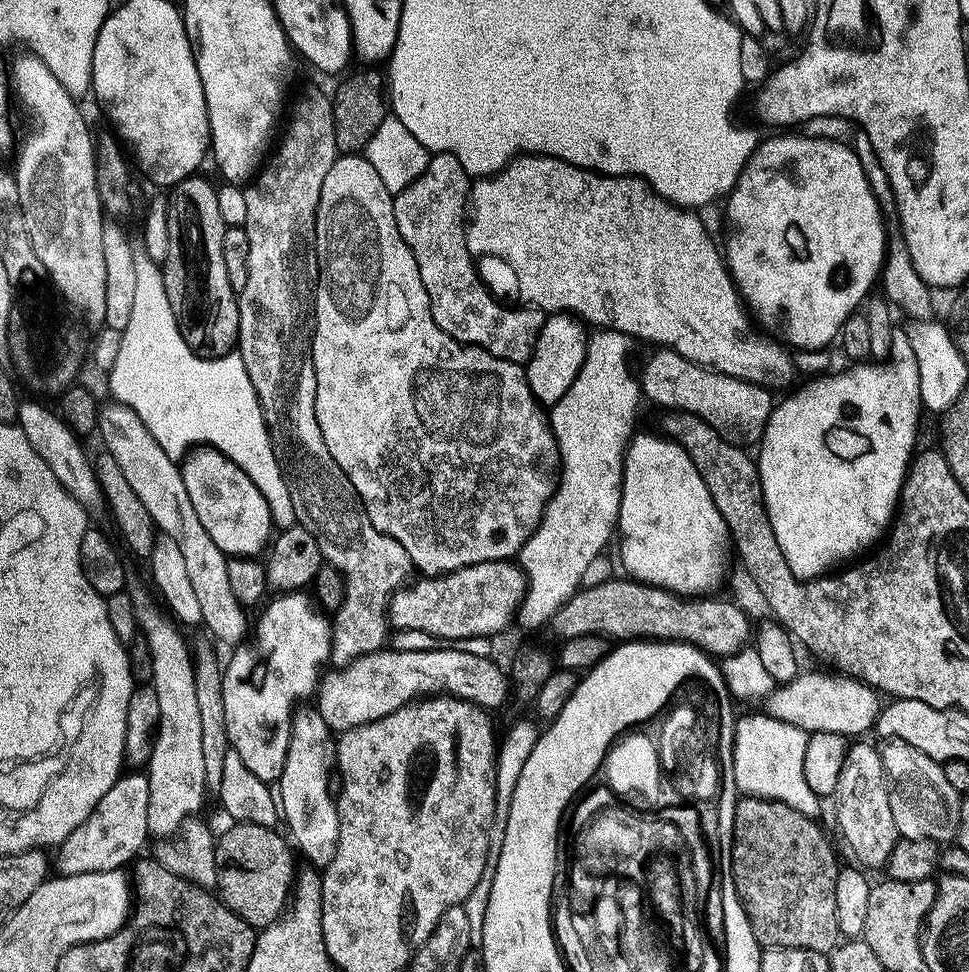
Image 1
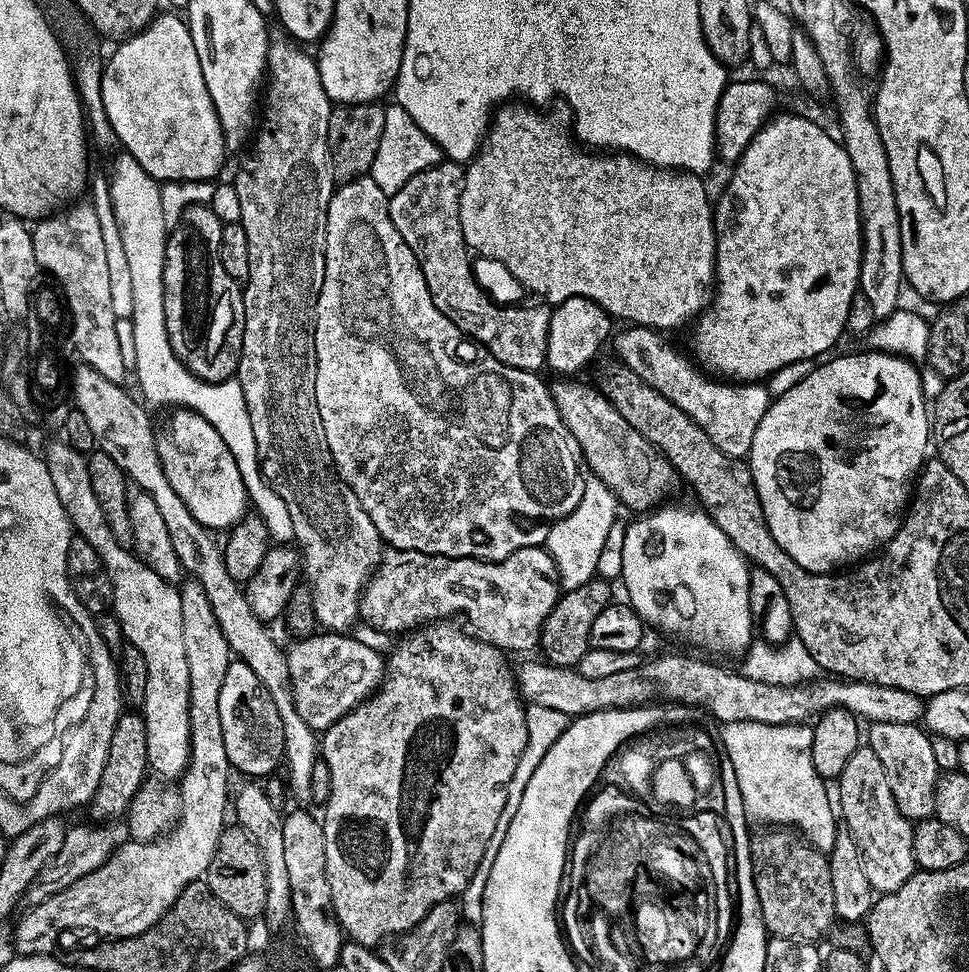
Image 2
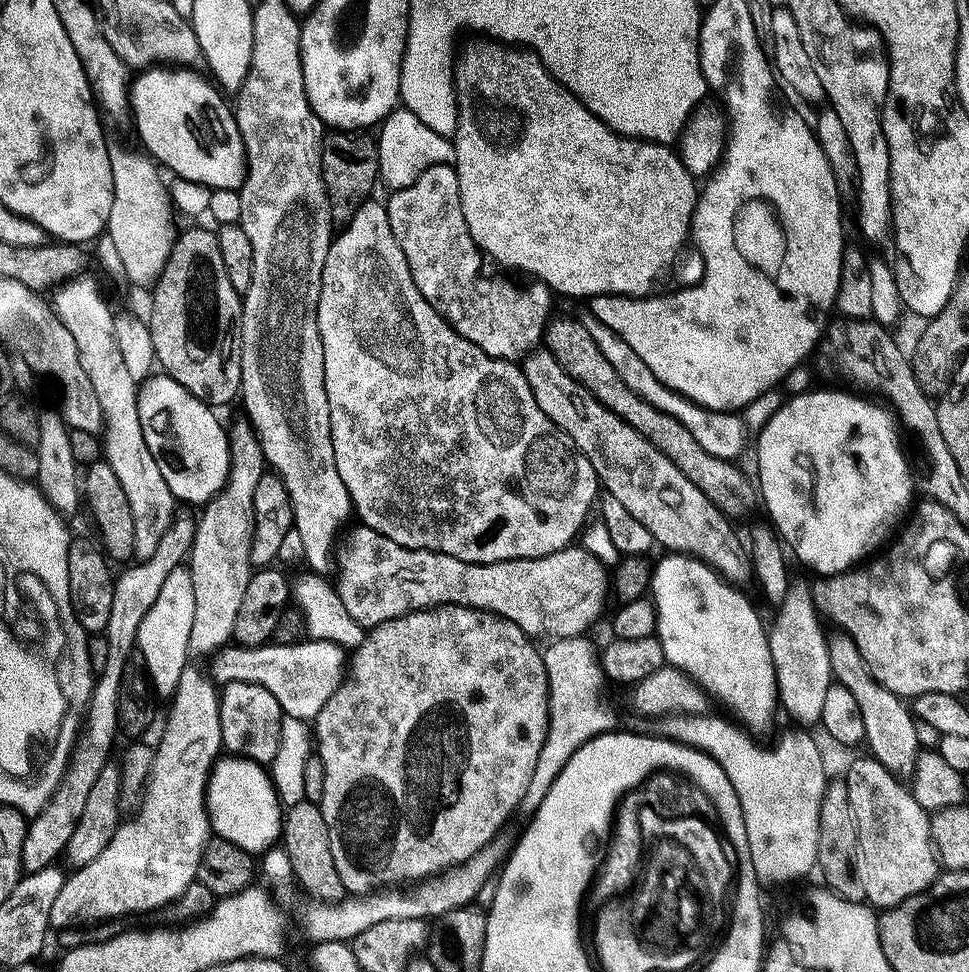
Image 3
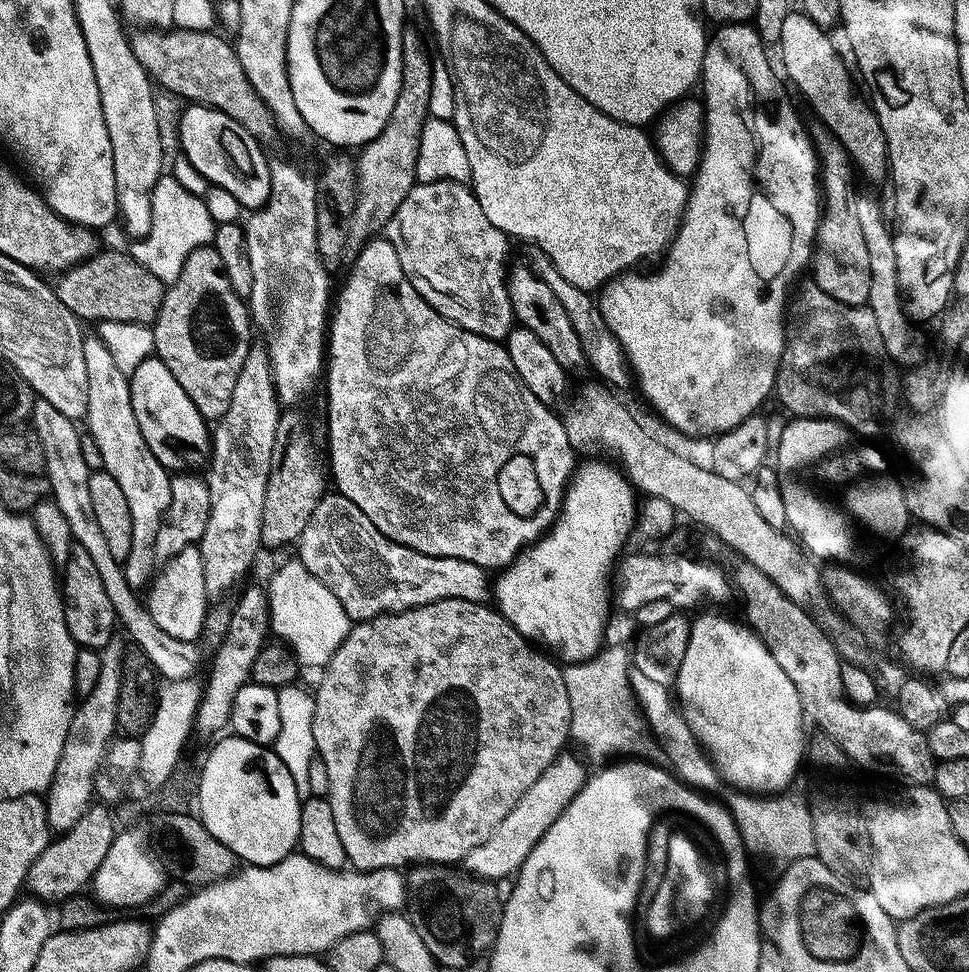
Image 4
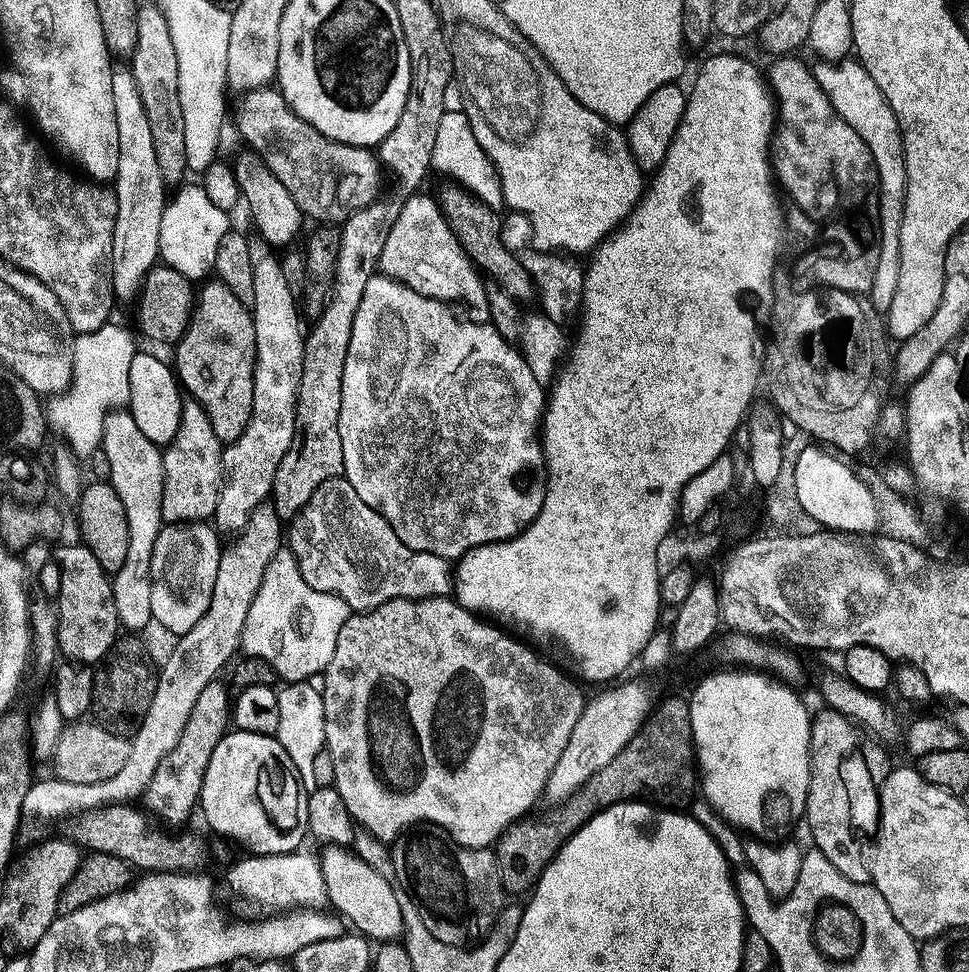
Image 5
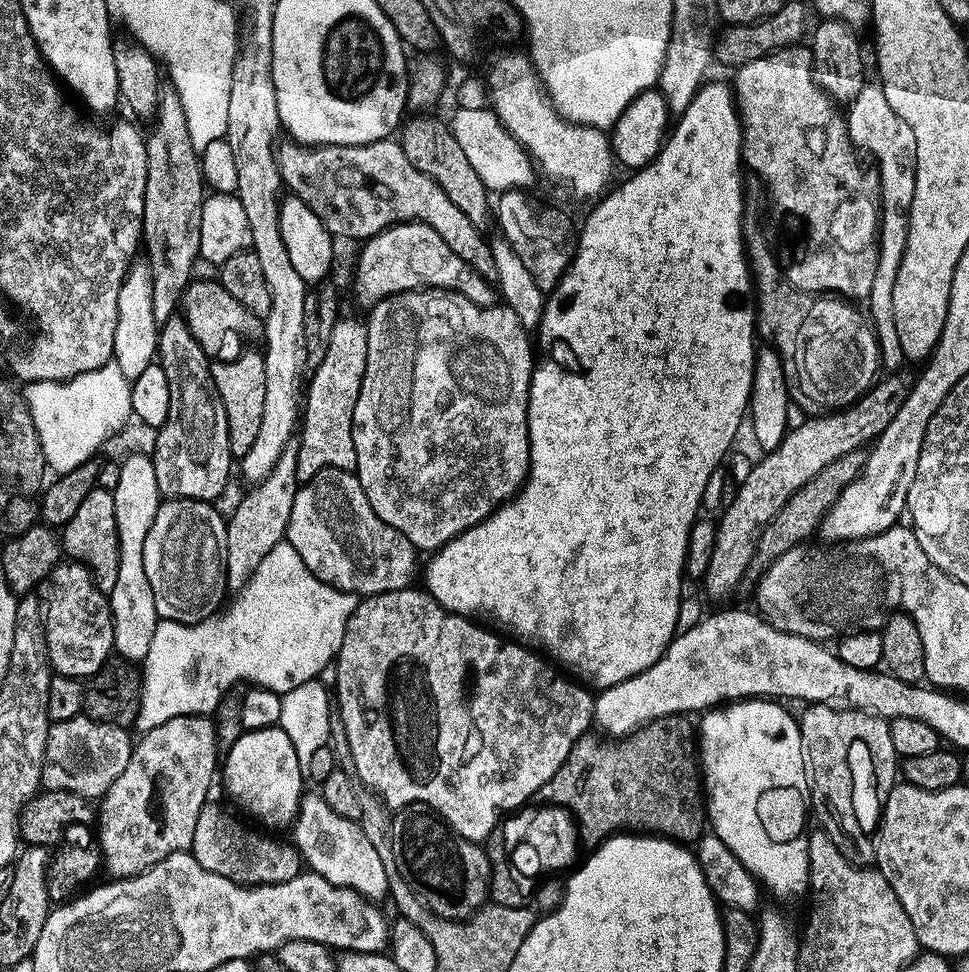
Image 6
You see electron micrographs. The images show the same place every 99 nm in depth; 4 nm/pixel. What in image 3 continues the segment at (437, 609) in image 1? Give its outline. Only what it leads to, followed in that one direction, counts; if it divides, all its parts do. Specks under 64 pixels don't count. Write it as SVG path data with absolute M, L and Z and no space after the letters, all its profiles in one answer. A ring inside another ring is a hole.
M356 526L351 529L352 537L348 540L348 545L344 548L344 557L339 557L338 560L338 572L340 568L340 584L338 583L338 591L342 598L342 606L346 606L347 612L350 614L350 618L354 618L354 622L361 624L364 629L371 630L382 626L386 622L391 620L397 620L403 616L408 616L412 612L424 612L428 608L477 608L483 612L492 612L496 616L501 616L504 620L509 620L511 624L518 625L528 636L533 638L544 638L549 636L548 639L551 643L556 641L562 641L564 639L581 638L587 635L590 631L590 625L596 623L602 616L606 608L606 590L608 594L608 576L606 580L605 563L599 559L587 547L573 546L570 548L564 548L562 551L558 551L553 555L544 556L542 559L518 559L511 560L505 564L467 564L462 562L458 558L450 558L449 556L443 556L437 552L423 552L422 550L410 550L409 548L403 548L398 546L398 542L390 542L390 538L386 538L382 534L378 534L374 530L363 526Z

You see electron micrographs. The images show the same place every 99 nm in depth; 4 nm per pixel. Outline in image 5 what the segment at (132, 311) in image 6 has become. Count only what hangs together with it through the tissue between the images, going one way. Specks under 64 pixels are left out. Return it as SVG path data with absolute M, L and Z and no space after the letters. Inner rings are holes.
M128 70L113 71L112 81L120 142L118 174L114 181L120 209L116 219L116 265L112 267L112 286L119 299L121 296L124 300L135 301L144 287L144 281L148 279L148 273L161 263L162 220L170 203L170 193L164 182L162 166L158 166L154 134L150 130L150 121L146 119L146 106L142 106L142 94L138 94L138 82Z

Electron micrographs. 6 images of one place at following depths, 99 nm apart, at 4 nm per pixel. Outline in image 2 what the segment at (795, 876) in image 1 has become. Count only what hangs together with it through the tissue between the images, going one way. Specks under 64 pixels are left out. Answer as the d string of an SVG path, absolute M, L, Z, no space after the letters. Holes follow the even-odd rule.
M764 830L752 842L752 873L758 902L769 937L799 944L821 943L820 939L838 924L834 906L834 882L830 878L828 856L813 848L803 836L792 830Z

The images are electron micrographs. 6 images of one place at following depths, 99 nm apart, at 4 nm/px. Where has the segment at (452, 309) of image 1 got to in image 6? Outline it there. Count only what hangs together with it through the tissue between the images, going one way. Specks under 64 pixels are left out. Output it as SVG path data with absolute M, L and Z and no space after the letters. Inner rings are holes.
M398 224L363 245L358 262L356 292L360 305L370 310L381 301L406 292L456 290L470 277L468 265L442 242L434 229L425 224Z

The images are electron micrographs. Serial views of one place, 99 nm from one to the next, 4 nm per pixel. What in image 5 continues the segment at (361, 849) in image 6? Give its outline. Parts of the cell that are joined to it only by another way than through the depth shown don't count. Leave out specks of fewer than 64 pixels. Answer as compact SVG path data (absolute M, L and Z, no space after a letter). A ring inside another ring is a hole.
M328 846L319 857L320 869L326 882L328 898L333 908L359 935L369 941L396 942L404 935L402 906L398 906L398 891L387 875L371 868L360 856L348 848Z

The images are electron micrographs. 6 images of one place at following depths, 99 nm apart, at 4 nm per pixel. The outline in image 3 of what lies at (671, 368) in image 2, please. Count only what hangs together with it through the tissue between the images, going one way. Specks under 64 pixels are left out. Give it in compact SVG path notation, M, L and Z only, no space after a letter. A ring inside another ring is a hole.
M591 314L585 316L582 323L586 326L586 330L590 330L590 338L594 338L598 350L602 350L602 355L609 360L610 366L614 366L614 371L622 378L622 382L626 382L626 386L630 386L630 390L634 390L638 398L650 402L654 410L662 410L662 414L670 414L670 418L678 418L678 422L682 422L682 426L686 426L686 430L690 430L690 434L698 438L698 443L701 444L702 450L706 450L706 454L714 454L714 458L723 460L739 461L739 456L748 448L748 438L750 438L750 431L744 423L743 415L703 408L693 400L688 400L682 394L670 390L662 382L658 382L654 370L650 370L650 366L646 366L642 358L638 358L636 351L621 336L614 334L614 330L610 330L610 326L606 326L598 317Z

